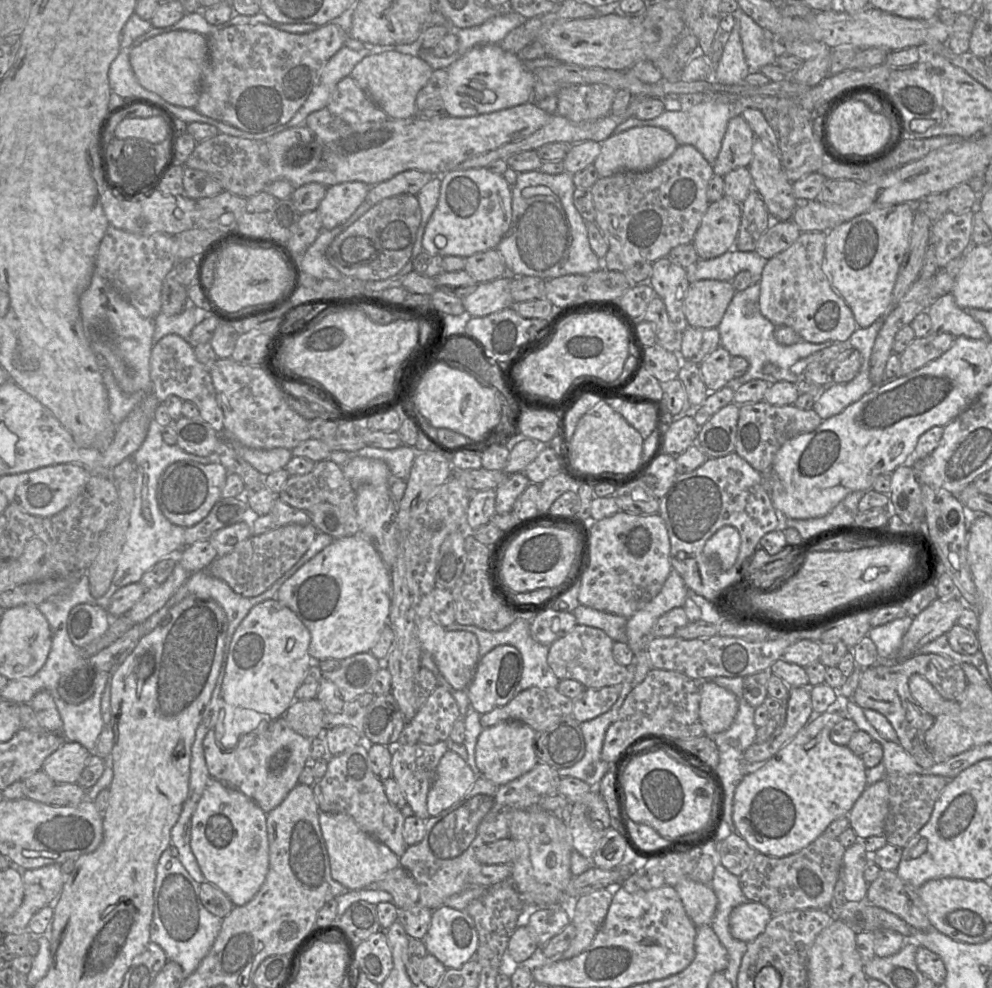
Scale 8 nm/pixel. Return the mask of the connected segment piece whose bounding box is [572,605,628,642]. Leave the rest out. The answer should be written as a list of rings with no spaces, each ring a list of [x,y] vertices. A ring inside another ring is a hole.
[[[579,605],[572,612],[577,624],[603,630],[614,642],[626,642],[628,618]]]

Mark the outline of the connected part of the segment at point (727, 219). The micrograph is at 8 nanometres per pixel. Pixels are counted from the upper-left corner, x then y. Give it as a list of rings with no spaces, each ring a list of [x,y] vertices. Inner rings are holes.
[[[730,197],[710,203],[692,244],[699,259],[716,258],[736,243],[742,218],[742,205]]]

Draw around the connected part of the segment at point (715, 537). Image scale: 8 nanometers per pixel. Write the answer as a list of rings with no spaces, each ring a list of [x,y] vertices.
[[[723,526],[706,541],[703,553],[722,570],[729,570],[738,557],[740,544],[739,532],[732,526]]]

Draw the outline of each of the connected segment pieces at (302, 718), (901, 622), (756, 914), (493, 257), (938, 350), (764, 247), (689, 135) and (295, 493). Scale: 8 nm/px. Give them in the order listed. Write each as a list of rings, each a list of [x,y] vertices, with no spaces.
[[[317,698],[294,700],[283,717],[293,731],[314,739],[324,733],[323,717],[326,712]]]
[[[906,615],[870,629],[867,635],[877,648],[879,661],[897,661],[897,652],[912,619],[912,616]]]
[[[746,901],[736,906],[729,918],[732,936],[744,942],[751,942],[764,932],[773,912],[759,902]]]
[[[490,249],[466,258],[464,270],[478,283],[484,283],[505,275],[506,264],[497,249]]]
[[[949,333],[915,338],[899,355],[902,375],[918,370],[940,357],[951,348],[954,340],[955,337]]]
[[[772,220],[771,225],[760,237],[755,251],[769,260],[788,249],[801,233],[799,226],[793,220]]]
[[[690,101],[686,103],[686,106],[681,111],[665,110],[660,116],[653,119],[640,120],[633,116],[629,117],[615,128],[613,134],[618,134],[634,127],[660,127],[669,131],[678,145],[694,146],[713,166],[720,152],[728,123],[735,113],[737,113],[737,108],[732,102]]]
[[[330,459],[315,463],[313,470],[307,474],[290,475],[277,497],[289,506],[308,511],[312,506],[327,502],[337,506],[354,506],[355,491],[351,482],[345,477],[342,466]]]

